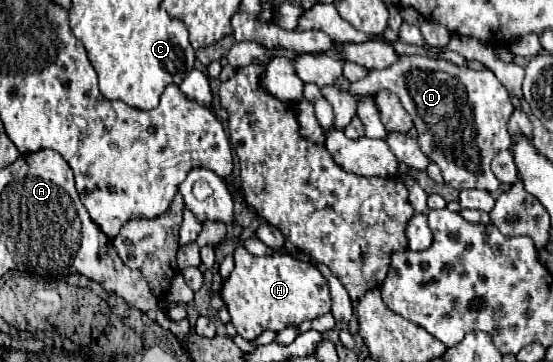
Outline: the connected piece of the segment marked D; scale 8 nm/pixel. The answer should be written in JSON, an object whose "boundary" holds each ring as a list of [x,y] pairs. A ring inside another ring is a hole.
{"boundary":[[[400,54],[392,66],[370,70],[368,76],[350,86],[350,94],[356,100],[366,94],[374,96],[380,90],[390,90],[400,98],[420,134],[418,144],[422,152],[442,168],[444,182],[448,186],[456,190],[478,188],[488,192],[496,192],[500,188],[498,178],[490,170],[490,162],[498,150],[512,146],[506,122],[514,106],[508,90],[492,70],[476,72],[440,58]]]}

